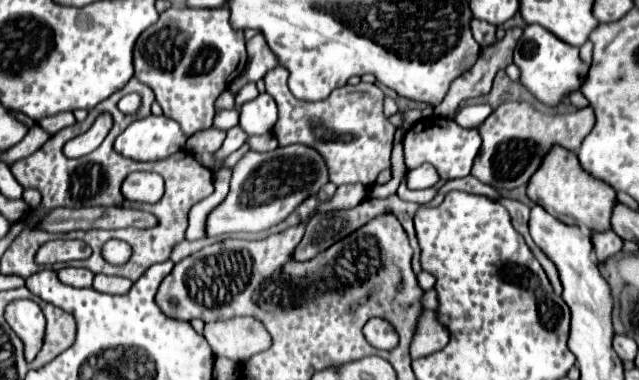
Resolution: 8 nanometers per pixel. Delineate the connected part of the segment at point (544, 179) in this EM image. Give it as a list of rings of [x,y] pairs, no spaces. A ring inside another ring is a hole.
[[[552,148],[552,152],[544,156],[544,164],[540,164],[540,168],[532,174],[526,194],[532,202],[566,224],[576,224],[592,232],[610,228],[612,204],[616,202],[614,188],[608,188],[604,180],[592,180],[592,176],[588,176],[584,168],[580,168],[578,156],[574,152],[568,152],[566,148]]]

